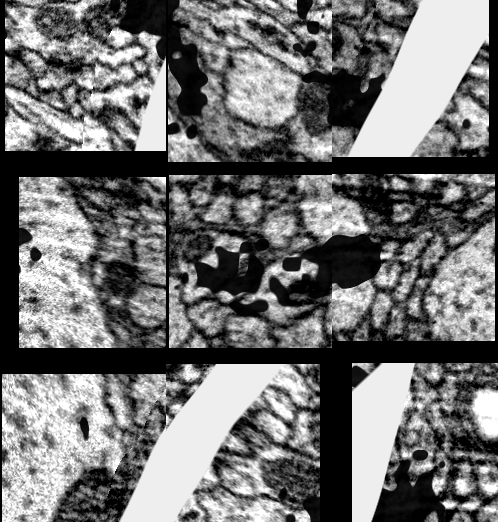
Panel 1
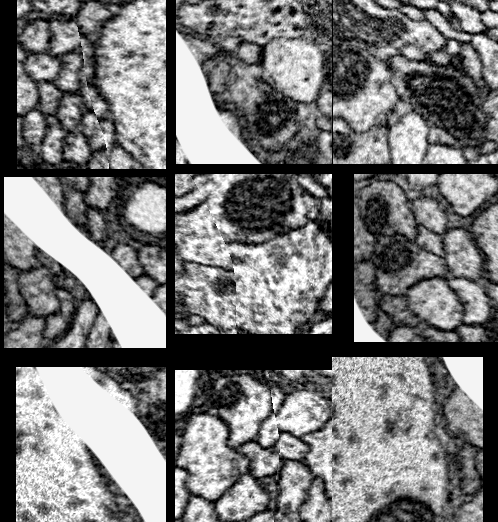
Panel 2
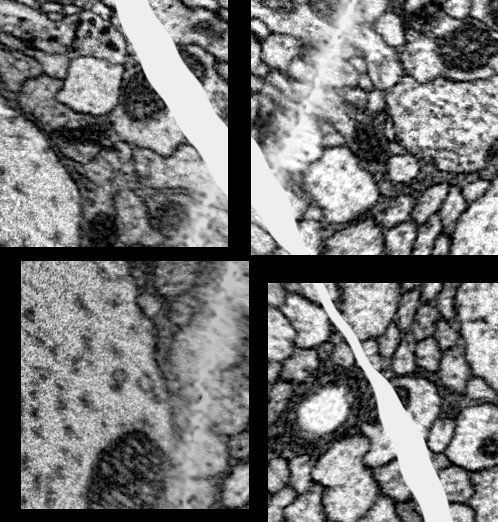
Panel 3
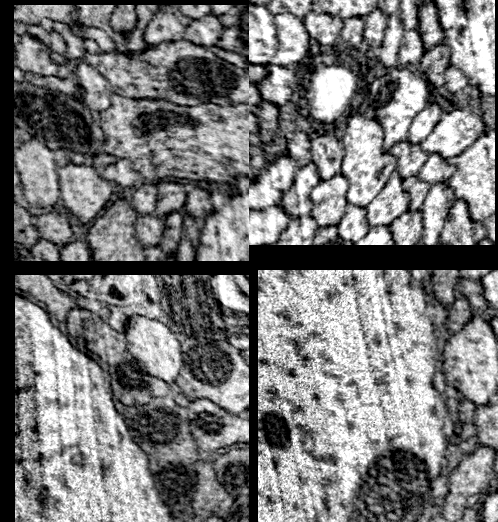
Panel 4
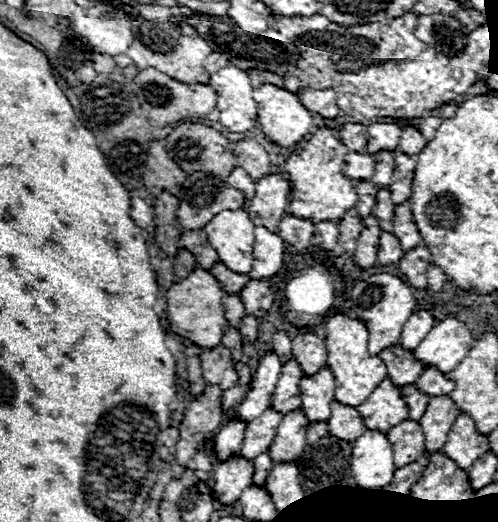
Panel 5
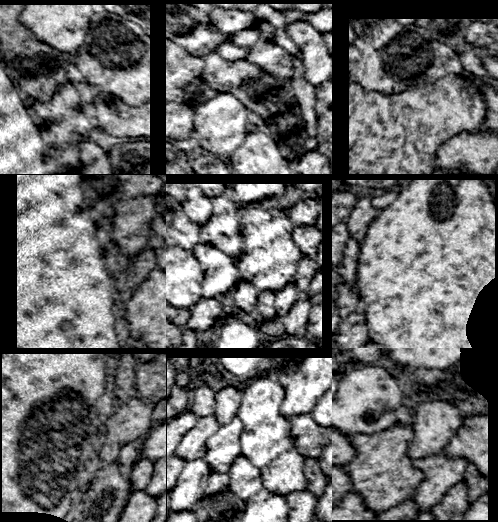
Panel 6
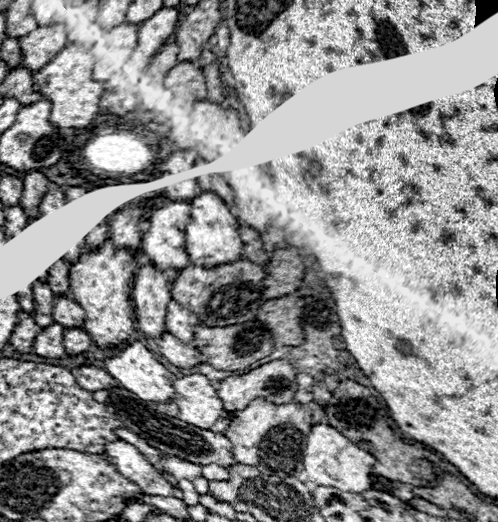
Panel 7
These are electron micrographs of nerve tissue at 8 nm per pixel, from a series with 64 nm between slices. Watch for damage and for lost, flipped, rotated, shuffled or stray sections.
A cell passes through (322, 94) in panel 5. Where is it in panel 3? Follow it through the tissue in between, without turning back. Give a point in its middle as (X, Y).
(404, 168)

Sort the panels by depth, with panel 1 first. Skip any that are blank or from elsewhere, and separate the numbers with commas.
1, 3, 6, 7, 2, 4, 5

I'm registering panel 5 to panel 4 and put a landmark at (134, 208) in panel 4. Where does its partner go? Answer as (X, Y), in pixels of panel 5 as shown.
(342, 148)

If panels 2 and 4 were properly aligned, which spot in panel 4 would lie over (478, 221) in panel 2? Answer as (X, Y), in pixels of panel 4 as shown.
(96, 229)

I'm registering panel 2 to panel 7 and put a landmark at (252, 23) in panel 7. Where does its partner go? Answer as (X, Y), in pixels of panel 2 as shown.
(412, 503)

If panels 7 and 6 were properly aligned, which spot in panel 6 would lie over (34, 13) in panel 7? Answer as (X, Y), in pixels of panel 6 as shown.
(292, 502)

